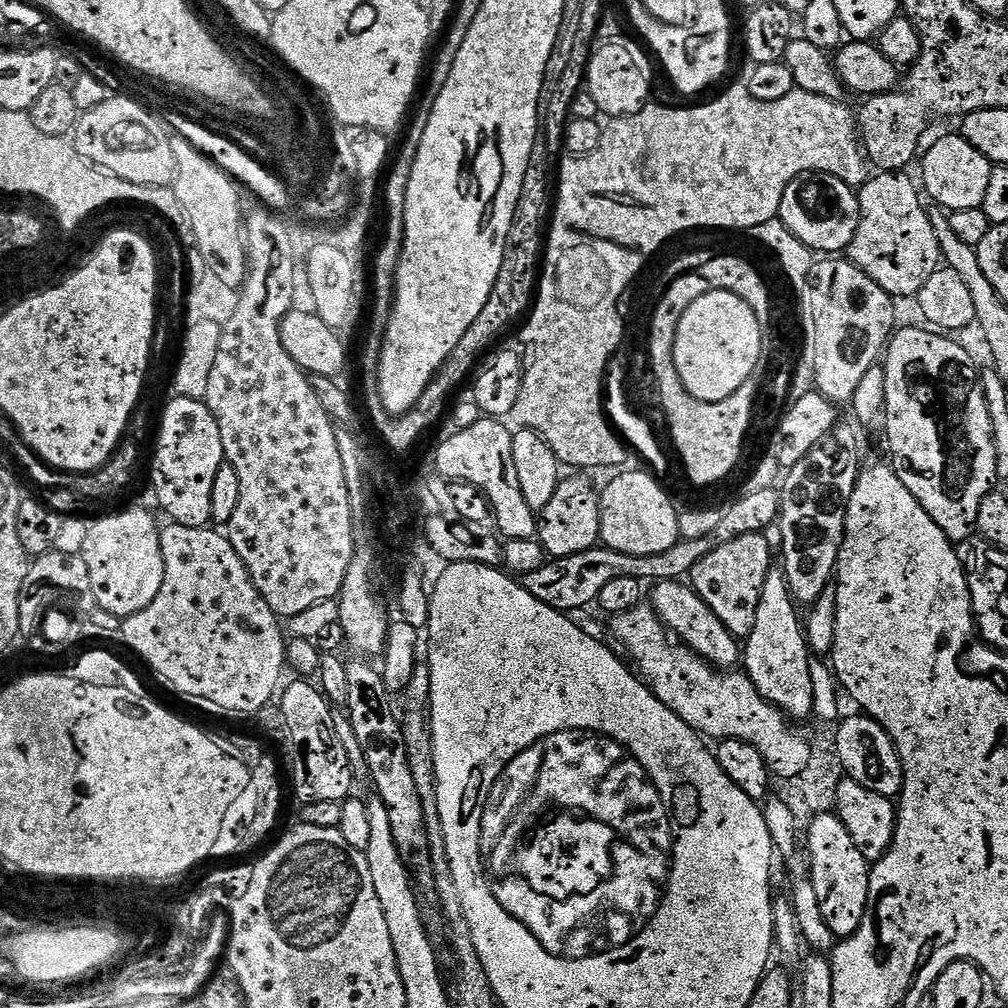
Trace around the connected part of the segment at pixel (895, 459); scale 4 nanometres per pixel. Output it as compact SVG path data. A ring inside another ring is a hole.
M927 327L902 328L893 331L882 356L886 378L882 421L884 432L888 435L888 452L892 455L890 466L902 486L914 494L922 510L934 518L948 539L959 542L973 535L978 506L982 506L982 498L986 498L997 487L998 462L986 394L980 385L976 363L962 350L962 346L958 346L947 335L937 334Z

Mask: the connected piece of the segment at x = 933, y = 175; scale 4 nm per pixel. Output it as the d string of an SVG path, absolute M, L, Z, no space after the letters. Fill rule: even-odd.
M963 135L944 136L941 140L934 141L924 156L924 165L920 168L920 176L924 179L923 191L926 196L928 191L933 205L949 213L974 210L983 205L993 167L982 153L974 150L974 146L964 140Z

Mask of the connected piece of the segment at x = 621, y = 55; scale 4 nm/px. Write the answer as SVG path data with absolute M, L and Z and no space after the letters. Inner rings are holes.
M616 40L613 44L602 45L600 49L597 47L588 61L586 91L590 98L594 98L594 102L598 102L598 110L605 117L638 114L638 110L642 110L649 103L653 61L649 53L633 40Z

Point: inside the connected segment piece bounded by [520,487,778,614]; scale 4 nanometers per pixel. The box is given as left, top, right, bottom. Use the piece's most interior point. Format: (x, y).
(566, 583)

